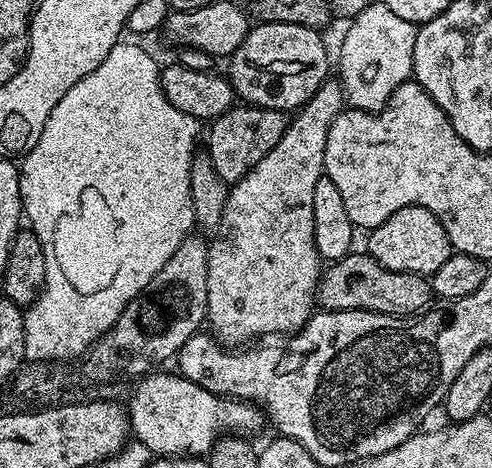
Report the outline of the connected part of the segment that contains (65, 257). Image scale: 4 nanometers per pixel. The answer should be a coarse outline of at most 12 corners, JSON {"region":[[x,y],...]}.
{"region":[[120,41],[19,192],[31,361],[110,331],[196,226],[200,120]]}

